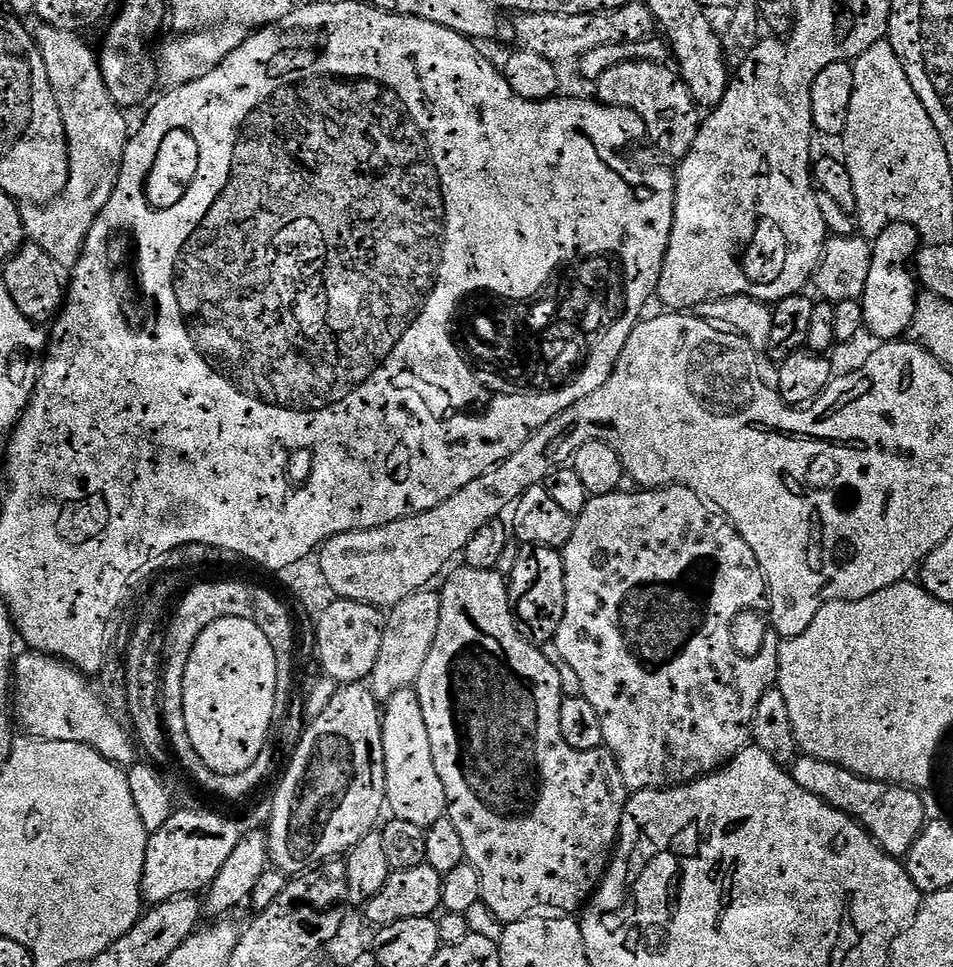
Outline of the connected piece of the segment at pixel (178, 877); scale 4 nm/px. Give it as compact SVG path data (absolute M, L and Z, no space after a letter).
M173 811L162 830L151 833L146 846L146 866L140 890L149 905L170 898L191 896L205 891L233 853L242 835L232 820L216 812Z

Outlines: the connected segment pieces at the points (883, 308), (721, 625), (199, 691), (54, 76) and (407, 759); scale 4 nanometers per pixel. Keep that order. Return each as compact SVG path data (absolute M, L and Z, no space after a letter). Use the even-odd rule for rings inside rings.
M891 224L871 241L870 274L866 274L864 295L859 304L864 311L863 327L880 342L896 342L907 333L914 318L918 284L909 271L922 241L918 230L909 224Z
M677 484L667 488L624 491L591 497L580 515L575 517L574 534L562 550L566 602L554 647L564 659L563 667L568 667L576 675L580 683L579 695L584 696L586 702L594 706L594 710L598 710L598 722L602 722L603 747L618 762L625 788L632 792L645 792L647 788L674 788L698 780L723 768L743 748L749 747L758 698L762 698L762 694L766 694L766 690L776 684L781 641L770 627L768 598L758 558L754 558L754 550L746 546L744 539L721 513L705 504L703 498L694 494L694 490Z
M226 616L215 620L212 624L207 624L200 631L200 636L194 642L194 650L186 662L184 671L184 717L186 718L186 734L190 734L190 742L194 742L194 750L202 762L210 770L216 771L222 775L241 774L244 770L253 766L258 759L258 754L262 754L269 747L268 735L272 732L272 723L277 719L274 714L274 694L278 686L278 666L276 665L276 655L274 646L270 646L270 638L262 634L262 630L254 622L250 622L245 616Z
M40 26L34 32L66 130L68 181L61 199L53 200L51 204L23 205L20 213L25 237L41 247L60 270L71 270L78 262L102 206L110 202L130 135L125 109L116 104L110 90L106 90L97 53L82 37L47 26Z
M415 687L398 690L383 705L382 750L386 790L384 799L387 811L395 819L422 826L427 830L434 822L445 819L448 811L446 790L442 778L434 770L434 758L430 754L430 734L426 734L426 718L422 718L422 706L418 702Z

